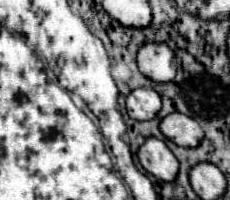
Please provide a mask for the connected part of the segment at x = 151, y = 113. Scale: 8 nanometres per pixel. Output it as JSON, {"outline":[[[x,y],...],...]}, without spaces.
{"outline":[[[139,87],[139,89],[133,89],[127,97],[127,113],[133,119],[139,119],[139,121],[153,119],[159,109],[161,109],[161,97],[155,89]]]}

